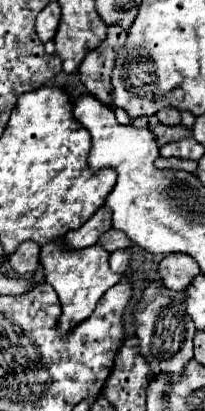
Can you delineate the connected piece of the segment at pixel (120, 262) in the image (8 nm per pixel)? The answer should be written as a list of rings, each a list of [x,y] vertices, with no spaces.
[[[131,249],[113,251],[113,253],[111,253],[111,259],[109,259],[111,269],[113,269],[115,273],[123,273],[123,271],[127,269],[127,265],[129,265],[129,259],[131,259]]]

